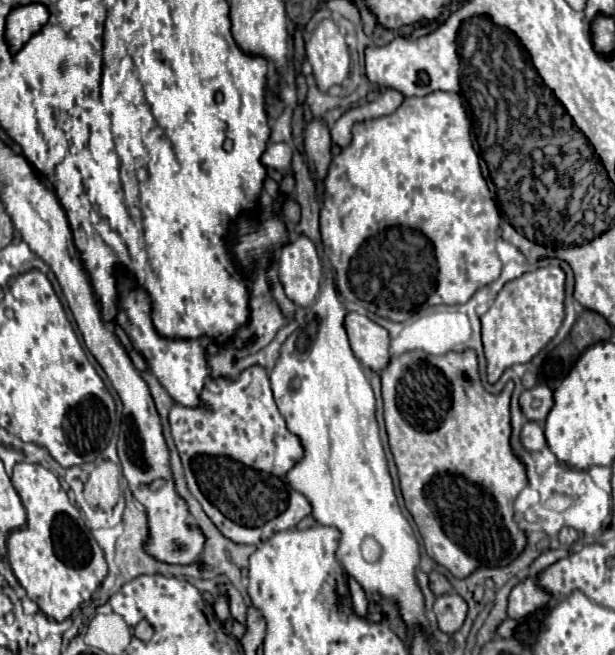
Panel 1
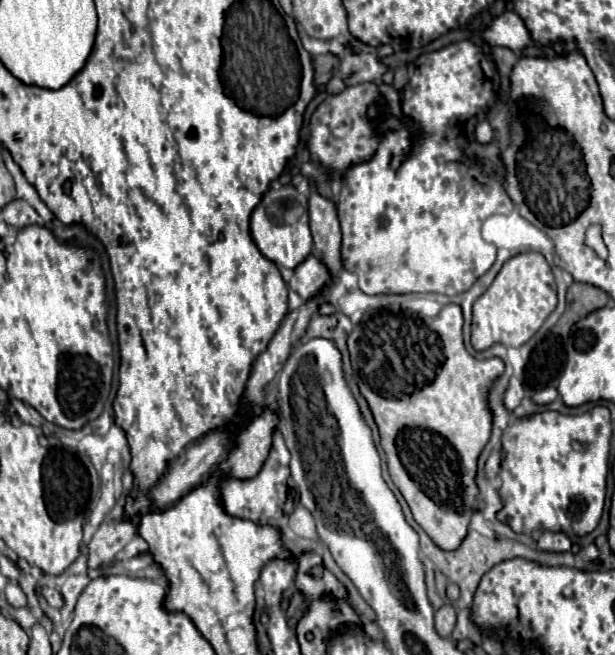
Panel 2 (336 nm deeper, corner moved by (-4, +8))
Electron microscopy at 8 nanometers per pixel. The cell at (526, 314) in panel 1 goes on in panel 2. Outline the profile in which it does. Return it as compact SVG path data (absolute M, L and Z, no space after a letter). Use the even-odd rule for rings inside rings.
M522 252L504 262L490 288L472 306L472 346L486 350L492 344L522 346L528 342L548 314L556 308L556 284L542 254Z

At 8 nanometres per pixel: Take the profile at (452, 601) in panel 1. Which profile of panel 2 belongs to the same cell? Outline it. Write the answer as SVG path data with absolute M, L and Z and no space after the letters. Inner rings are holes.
M446 602L436 614L434 614L434 628L442 638L448 638L454 630L456 624L456 612L454 606L450 602Z

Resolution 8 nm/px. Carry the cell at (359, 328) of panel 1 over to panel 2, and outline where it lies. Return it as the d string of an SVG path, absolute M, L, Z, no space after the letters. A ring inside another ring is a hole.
M308 254L308 258L294 268L294 274L288 286L290 290L298 292L302 300L308 300L324 294L324 286L328 280L330 280L330 274L326 266L314 254Z

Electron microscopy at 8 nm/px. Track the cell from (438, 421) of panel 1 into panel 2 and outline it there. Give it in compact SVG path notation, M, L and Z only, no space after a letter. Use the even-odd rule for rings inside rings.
M446 304L438 316L428 318L428 316L420 316L416 312L404 310L404 308L382 308L380 312L370 312L364 316L366 320L362 320L360 324L354 326L354 330L348 336L348 352L350 352L350 364L352 364L352 372L356 378L356 384L360 388L360 394L366 398L370 412L374 416L374 422L378 426L380 432L380 446L386 454L386 462L388 462L388 474L392 478L392 482L396 484L396 488L400 490L400 494L404 496L404 500L410 506L412 518L422 526L422 530L434 540L436 546L444 548L444 550L452 550L460 546L460 540L464 540L466 536L466 526L464 520L468 520L470 516L470 506L476 504L478 498L478 488L474 484L474 476L476 476L476 460L478 454L482 452L482 448L486 446L488 438L490 438L490 428L492 428L492 412L486 406L486 392L492 384L494 378L498 378L504 372L504 362L500 358L484 358L478 360L474 356L470 356L466 352L466 346L462 342L462 310L458 304Z

